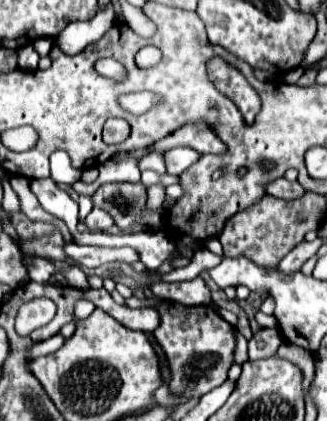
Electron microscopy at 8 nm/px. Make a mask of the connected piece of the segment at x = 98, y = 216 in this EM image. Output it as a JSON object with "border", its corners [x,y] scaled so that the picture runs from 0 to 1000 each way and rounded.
{"border":[[[284,496],[272,511],[266,511],[266,520],[260,520],[260,534],[278,544],[278,549],[321,549],[321,544],[333,544],[333,539],[346,539],[346,520],[339,520],[339,511],[327,506],[327,501],[315,501],[315,496]]]}

